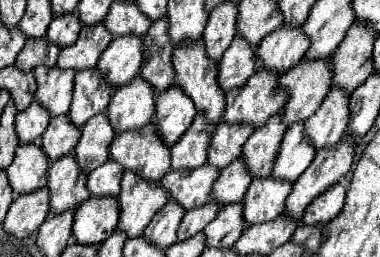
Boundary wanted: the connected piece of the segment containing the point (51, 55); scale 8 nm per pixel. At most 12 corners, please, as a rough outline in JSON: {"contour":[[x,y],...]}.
{"contour":[[46,38],[26,40],[16,66],[30,72],[38,64],[52,68],[60,46]]}

